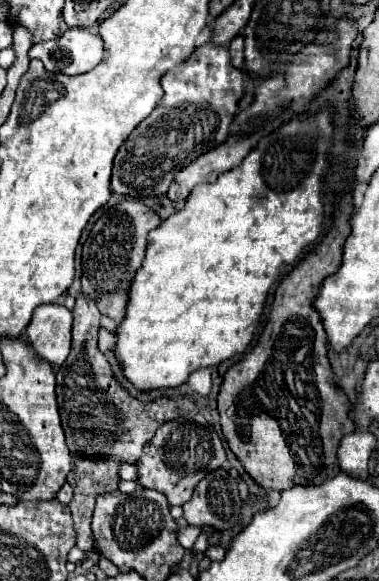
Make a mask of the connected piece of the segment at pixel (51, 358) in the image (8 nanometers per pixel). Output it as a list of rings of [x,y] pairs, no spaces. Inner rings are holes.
[[[50,303],[34,309],[24,337],[34,349],[36,357],[56,367],[62,365],[70,353],[70,329],[70,309]]]

